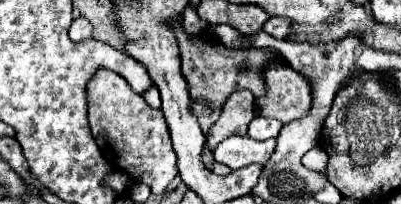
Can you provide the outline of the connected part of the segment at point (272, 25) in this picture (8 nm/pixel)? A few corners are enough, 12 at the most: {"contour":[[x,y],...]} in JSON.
{"contour":[[274,16],[264,32],[274,38],[288,38],[292,20]]}

